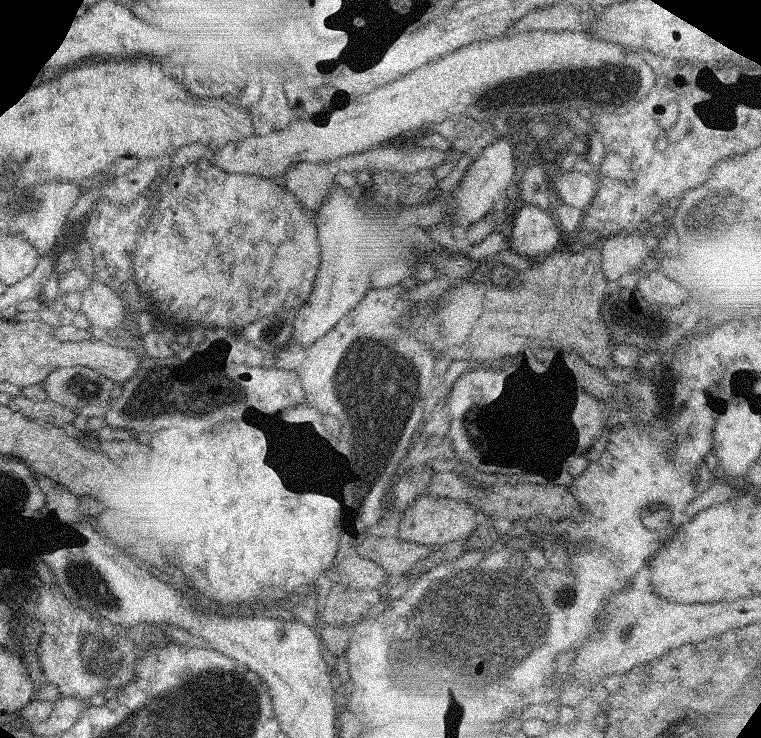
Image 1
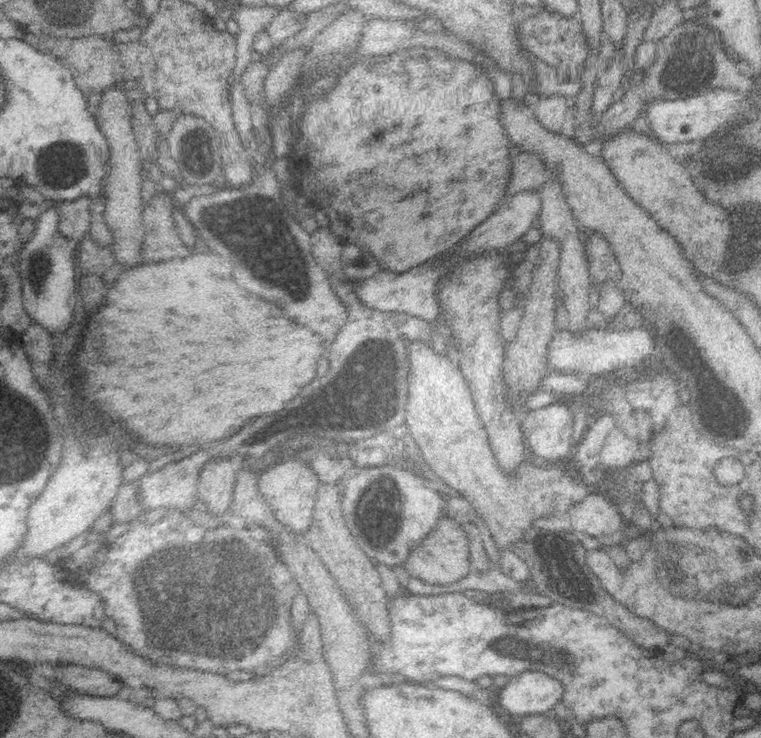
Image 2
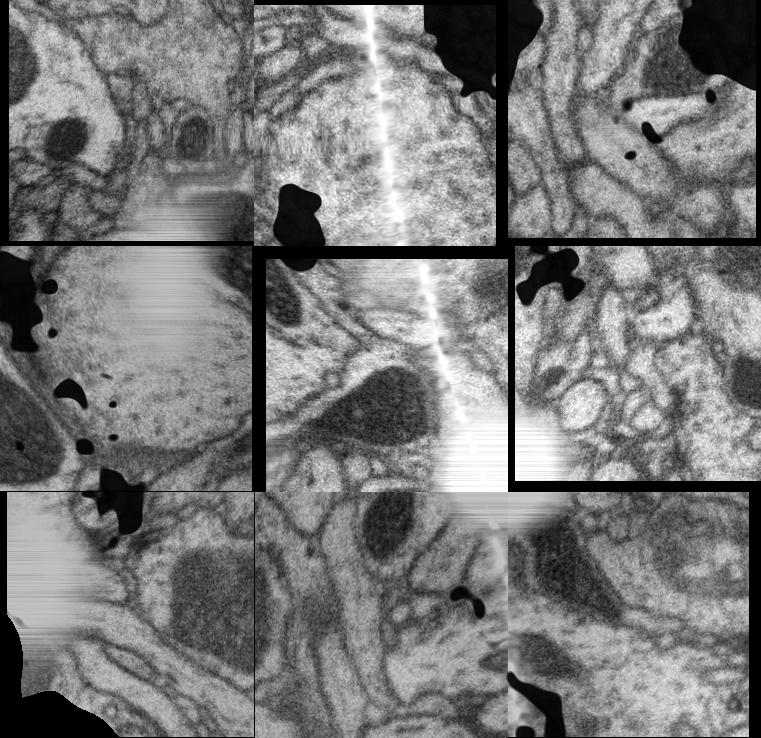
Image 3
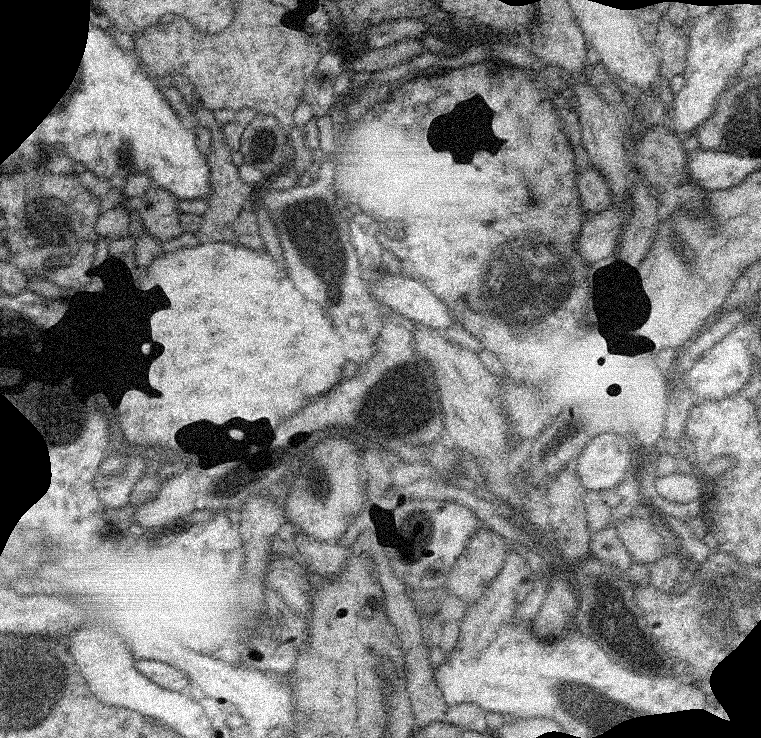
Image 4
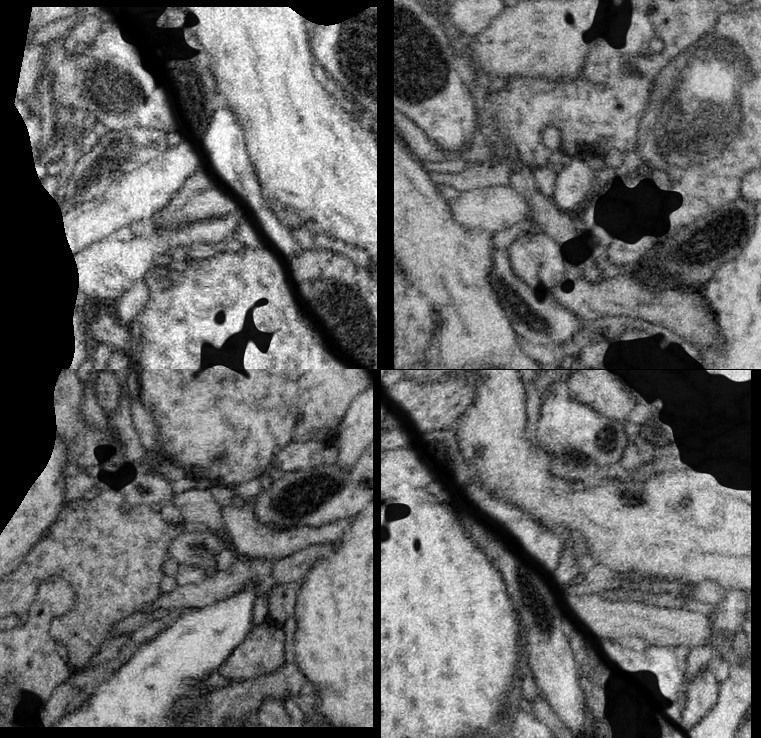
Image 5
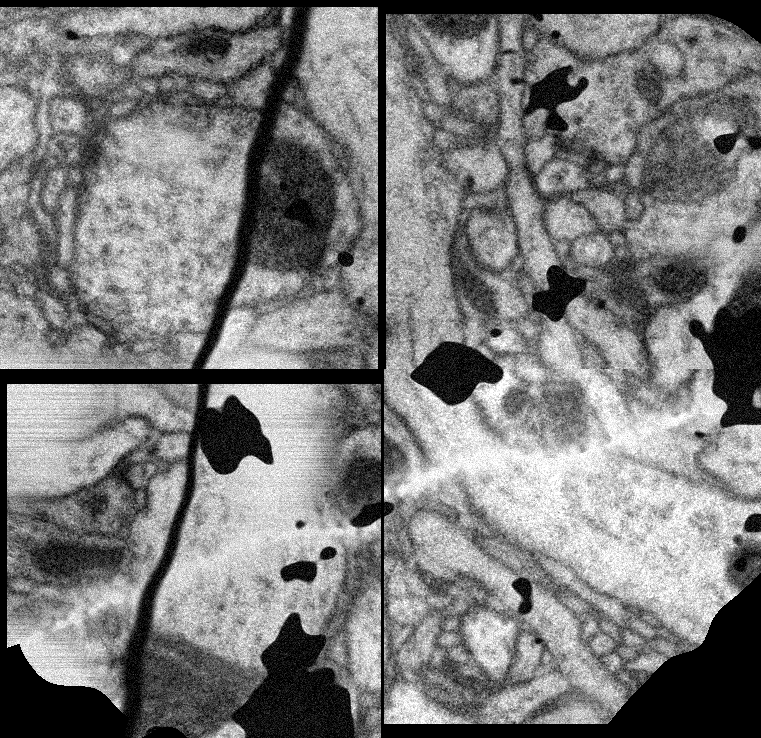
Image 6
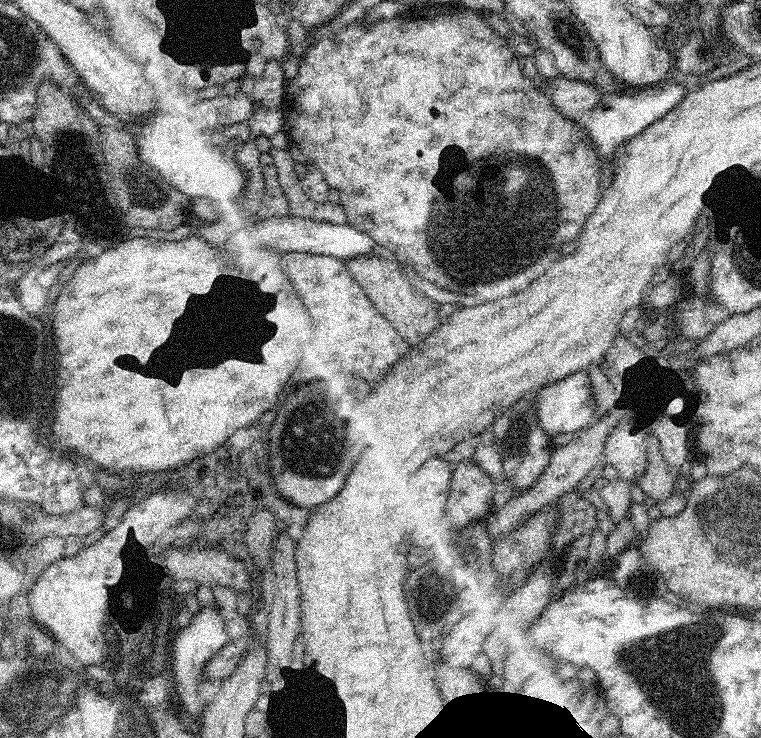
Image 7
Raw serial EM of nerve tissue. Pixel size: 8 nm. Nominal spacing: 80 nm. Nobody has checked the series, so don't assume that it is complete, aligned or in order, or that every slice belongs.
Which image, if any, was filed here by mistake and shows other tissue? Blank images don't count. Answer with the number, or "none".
none

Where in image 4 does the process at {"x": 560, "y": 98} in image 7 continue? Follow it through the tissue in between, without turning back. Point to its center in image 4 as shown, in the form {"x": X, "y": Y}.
{"x": 595, "y": 196}

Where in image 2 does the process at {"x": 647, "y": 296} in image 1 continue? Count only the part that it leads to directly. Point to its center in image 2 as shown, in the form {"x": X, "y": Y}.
{"x": 713, "y": 589}

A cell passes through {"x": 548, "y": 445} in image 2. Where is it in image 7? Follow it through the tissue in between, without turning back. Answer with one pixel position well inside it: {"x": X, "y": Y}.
{"x": 567, "y": 406}

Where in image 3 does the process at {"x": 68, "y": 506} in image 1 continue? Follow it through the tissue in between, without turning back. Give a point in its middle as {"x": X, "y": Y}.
{"x": 51, "y": 196}

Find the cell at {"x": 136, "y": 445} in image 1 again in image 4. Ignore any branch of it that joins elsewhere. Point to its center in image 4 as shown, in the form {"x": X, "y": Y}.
{"x": 228, "y": 192}

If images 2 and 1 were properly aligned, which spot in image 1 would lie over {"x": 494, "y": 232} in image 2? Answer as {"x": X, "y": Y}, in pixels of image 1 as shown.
{"x": 339, "y": 216}

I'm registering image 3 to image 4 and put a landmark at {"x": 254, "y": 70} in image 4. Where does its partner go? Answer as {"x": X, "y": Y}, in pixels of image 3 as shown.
{"x": 191, "y": 61}

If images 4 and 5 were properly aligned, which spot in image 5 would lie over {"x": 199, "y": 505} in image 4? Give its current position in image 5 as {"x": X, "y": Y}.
{"x": 557, "y": 642}

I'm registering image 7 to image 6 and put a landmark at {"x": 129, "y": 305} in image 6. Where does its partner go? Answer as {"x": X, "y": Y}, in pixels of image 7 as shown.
{"x": 321, "y": 116}

